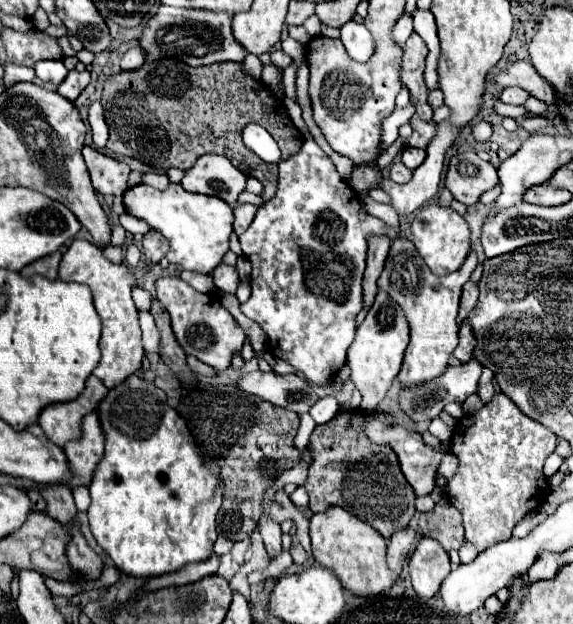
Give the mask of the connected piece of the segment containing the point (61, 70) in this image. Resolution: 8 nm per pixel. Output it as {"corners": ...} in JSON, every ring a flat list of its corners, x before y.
{"corners":[[62,59,58,61,40,61,36,67,36,77,40,77,42,81,50,81,50,83,62,83,68,75,68,69,64,67]]}

